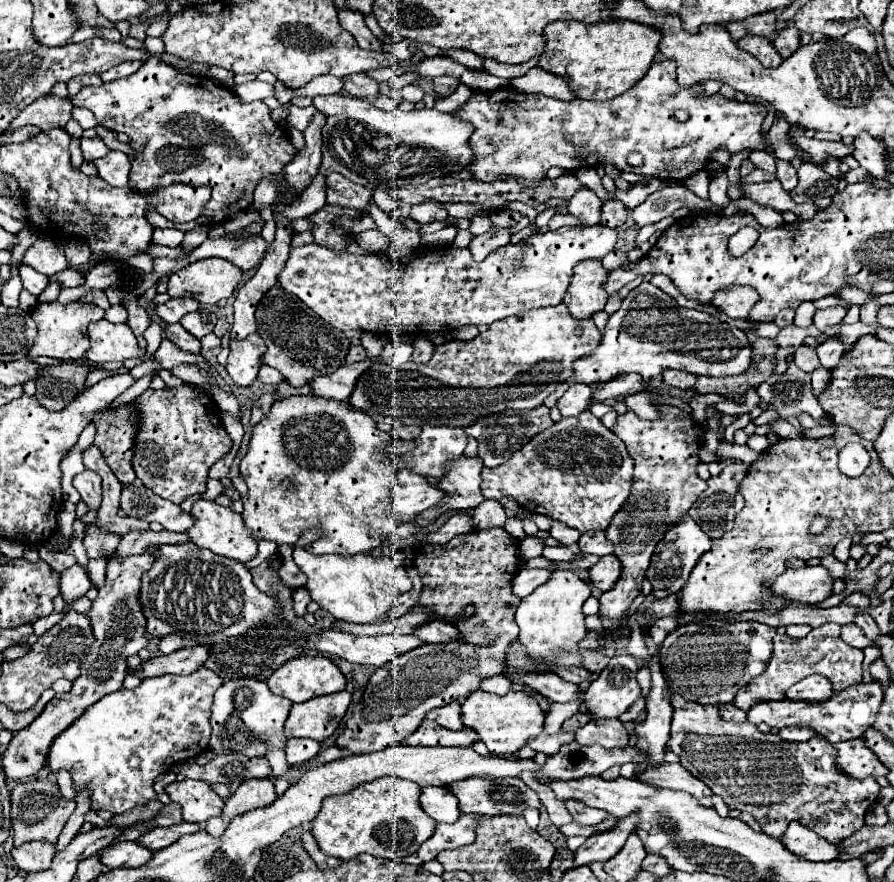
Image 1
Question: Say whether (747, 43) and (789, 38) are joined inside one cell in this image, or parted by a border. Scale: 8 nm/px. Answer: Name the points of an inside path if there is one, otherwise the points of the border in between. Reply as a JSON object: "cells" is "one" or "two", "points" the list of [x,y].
{"cells":"two","points":[[772,39],[775,48],[779,51],[779,54],[784,59]]}

